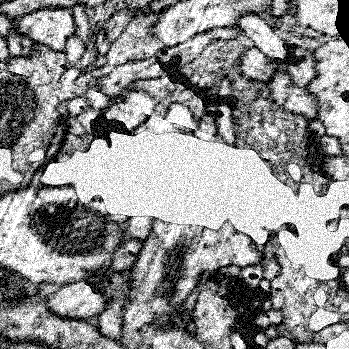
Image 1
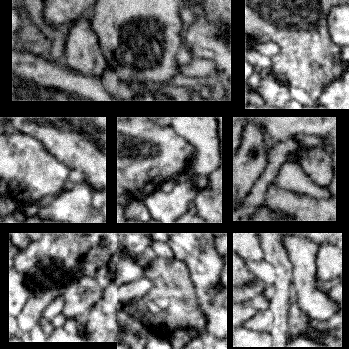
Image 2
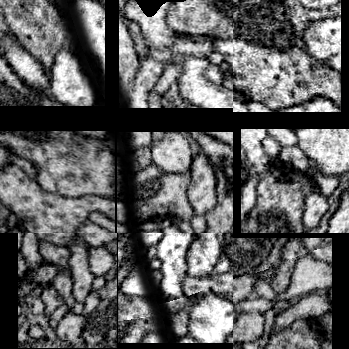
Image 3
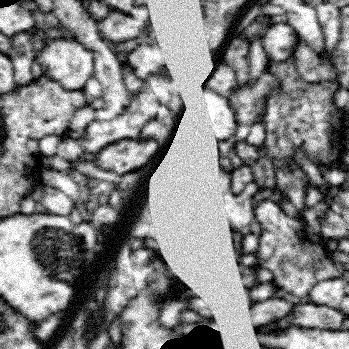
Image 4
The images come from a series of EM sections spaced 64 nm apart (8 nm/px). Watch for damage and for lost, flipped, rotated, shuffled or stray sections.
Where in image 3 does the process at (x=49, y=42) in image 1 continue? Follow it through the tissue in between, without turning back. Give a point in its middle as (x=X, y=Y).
(x=333, y=143)

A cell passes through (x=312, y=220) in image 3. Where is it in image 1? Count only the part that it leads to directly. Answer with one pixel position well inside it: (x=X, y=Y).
(x=113, y=26)

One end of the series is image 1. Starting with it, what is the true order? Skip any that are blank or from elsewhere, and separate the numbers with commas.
1, 4, 2, 3

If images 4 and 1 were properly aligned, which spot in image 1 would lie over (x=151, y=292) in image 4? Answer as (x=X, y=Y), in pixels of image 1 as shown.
(x=227, y=317)

